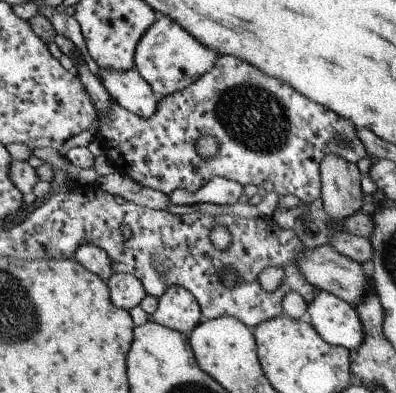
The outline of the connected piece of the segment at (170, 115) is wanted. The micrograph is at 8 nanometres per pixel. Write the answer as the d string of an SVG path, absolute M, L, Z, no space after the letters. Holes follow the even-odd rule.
M219 56L211 70L199 76L190 86L171 96L161 97L153 116L135 116L112 101L107 112L96 112L94 129L94 138L106 158L111 160L114 171L131 178L140 186L167 196L177 188L192 192L212 177L222 177L241 186L257 187L269 181L278 196L293 195L308 204L319 197L319 162L326 154L335 154L353 164L367 157L351 122L336 116L321 104L309 102L289 86L283 86L283 82L267 78L253 66L247 66L245 62L239 62L231 56ZM201 136L216 139L217 151L210 158L202 157L195 149L197 139Z

